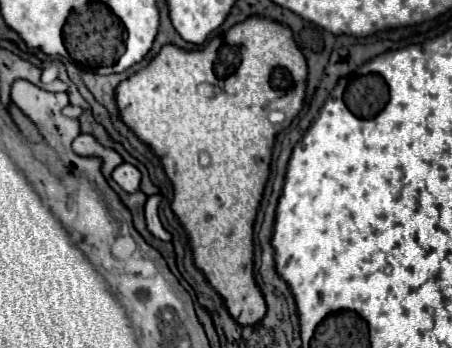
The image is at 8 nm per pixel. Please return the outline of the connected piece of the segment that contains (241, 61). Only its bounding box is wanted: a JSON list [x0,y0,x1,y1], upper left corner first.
[116,17,306,327]

